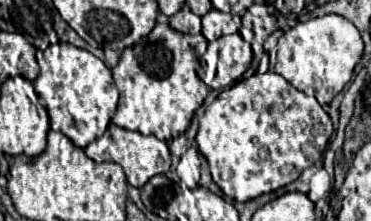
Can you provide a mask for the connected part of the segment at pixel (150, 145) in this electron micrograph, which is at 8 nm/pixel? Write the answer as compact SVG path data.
M109 124L107 134L103 138L91 142L85 148L85 154L95 162L107 162L107 160L117 162L125 170L127 182L131 186L135 186L135 188L143 188L145 182L149 182L157 174L165 174L169 170L169 166L171 166L171 154L169 154L169 148L167 148L165 142L161 142L155 136L143 136L139 132L119 128L115 124Z

